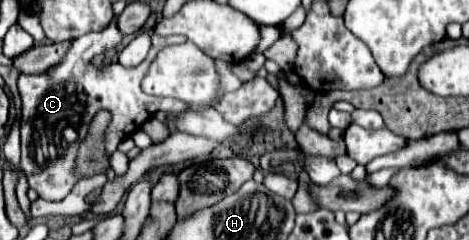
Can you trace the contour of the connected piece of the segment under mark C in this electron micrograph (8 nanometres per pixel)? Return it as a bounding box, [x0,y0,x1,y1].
[19,17,185,201]

